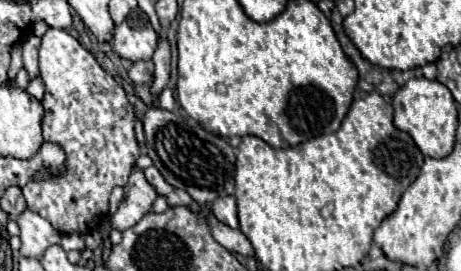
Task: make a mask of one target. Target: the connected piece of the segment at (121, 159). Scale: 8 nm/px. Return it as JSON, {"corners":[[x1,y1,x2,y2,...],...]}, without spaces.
{"corners":[[48,28,42,36,40,46,40,78,44,82,44,118,42,134,46,142,58,144,64,154,64,172,62,178,40,178,40,172,22,188,22,194,32,212,38,212,62,234,88,234,108,216,108,198,114,186,124,186,132,172,134,160,140,156,140,146,134,136,134,106,128,102,124,88,102,70,96,58,66,30]]}

